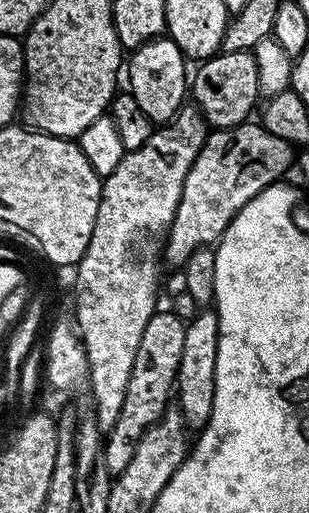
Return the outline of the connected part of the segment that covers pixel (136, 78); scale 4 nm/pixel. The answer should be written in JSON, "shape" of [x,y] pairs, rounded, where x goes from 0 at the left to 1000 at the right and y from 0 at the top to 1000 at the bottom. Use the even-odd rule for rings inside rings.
{"shape":[[[521,72],[472,80],[460,90],[437,94],[427,107],[408,115],[408,146],[414,138],[411,175],[447,197],[447,207],[472,228],[492,232],[495,242],[528,244],[550,238],[599,207],[602,187],[615,177],[615,138],[595,133],[602,111],[589,96],[560,76]]]}

